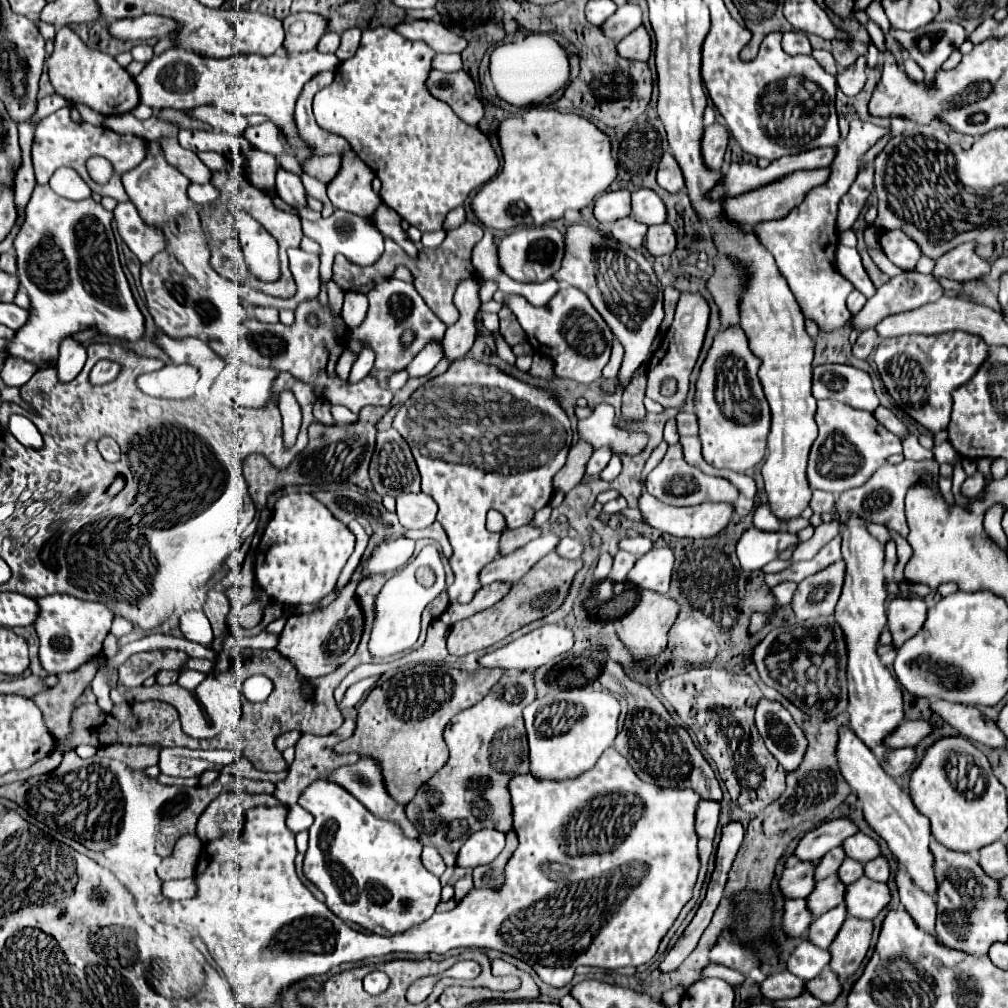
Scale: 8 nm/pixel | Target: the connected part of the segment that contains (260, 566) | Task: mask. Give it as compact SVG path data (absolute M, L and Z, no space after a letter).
M309 493L283 495L277 499L277 503L273 507L273 517L271 517L271 521L261 537L261 543L257 547L257 553L255 553L257 585L269 599L279 601L281 605L295 607L295 605L303 605L303 603L317 603L335 587L339 573L341 573L343 565L347 563L347 559L351 557L353 549L355 549L355 535L349 531L349 527L345 523L341 523L337 517L333 517L333 513L321 501L317 501Z

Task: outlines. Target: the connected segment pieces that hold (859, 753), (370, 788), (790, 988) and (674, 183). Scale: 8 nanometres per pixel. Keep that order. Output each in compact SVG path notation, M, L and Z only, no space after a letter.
M847 725L839 727L835 759L837 759L837 765L839 765L841 777L845 779L845 783L853 789L853 793L861 801L865 821L873 827L873 831L881 839L887 841L891 853L909 871L913 881L923 891L935 893L933 855L929 851L929 841L931 841L929 819L915 811L909 795L905 791L901 791L901 787L895 783L893 777L889 777L885 771L881 771L879 759L873 755L873 751Z
M363 757L355 765L341 767L337 769L327 781L335 781L341 787L345 787L351 795L355 795L375 817L393 821L401 827L401 831L417 839L417 829L405 819L403 805L397 805L385 791L383 779L381 779L381 769L377 769L377 761Z
M787 971L783 973L773 973L769 975L761 985L761 995L769 1001L773 999L789 999L789 997L797 997L803 991L803 981L797 979L795 975L789 975Z
M663 153L663 157L661 157L659 169L657 169L657 183L663 189L667 189L669 193L677 193L685 185L683 173L681 173L677 161L673 159L673 155L669 155L669 153Z

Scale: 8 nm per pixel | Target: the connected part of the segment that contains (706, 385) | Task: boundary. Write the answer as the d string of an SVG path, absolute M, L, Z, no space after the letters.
M727 327L715 335L701 365L693 399L703 457L713 467L745 473L765 455L771 415L757 377L759 365L761 359L751 353L747 335L741 327Z

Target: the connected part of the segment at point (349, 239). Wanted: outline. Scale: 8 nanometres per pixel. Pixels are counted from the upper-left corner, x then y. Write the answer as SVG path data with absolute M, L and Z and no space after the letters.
M335 209L331 217L327 219L319 219L319 221L303 221L303 235L317 241L321 245L320 255L320 279L321 291L319 293L319 303L325 305L328 303L328 295L326 290L326 282L332 278L332 265L334 257L337 253L345 255L349 261L357 263L357 265L369 265L375 263L384 252L384 237L379 233L379 229L365 217L353 215L349 211L341 211Z

